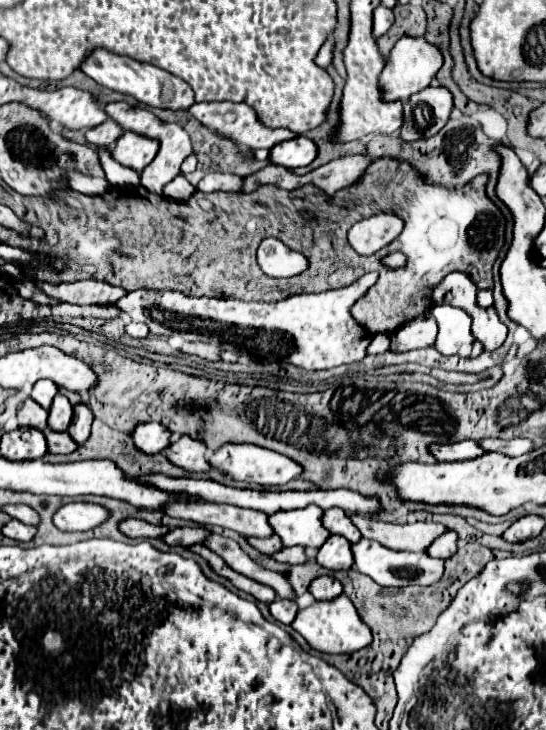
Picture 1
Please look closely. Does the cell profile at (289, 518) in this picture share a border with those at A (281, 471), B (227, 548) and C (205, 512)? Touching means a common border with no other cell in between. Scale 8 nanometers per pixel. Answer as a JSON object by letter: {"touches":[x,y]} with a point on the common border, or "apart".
{"A":"apart","B":"apart","C":{"touches":[269,524]}}

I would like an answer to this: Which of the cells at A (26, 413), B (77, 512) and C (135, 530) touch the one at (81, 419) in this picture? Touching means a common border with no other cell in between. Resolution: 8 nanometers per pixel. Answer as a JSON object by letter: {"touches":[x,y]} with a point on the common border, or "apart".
{"A":"apart","B":"apart","C":"apart"}

